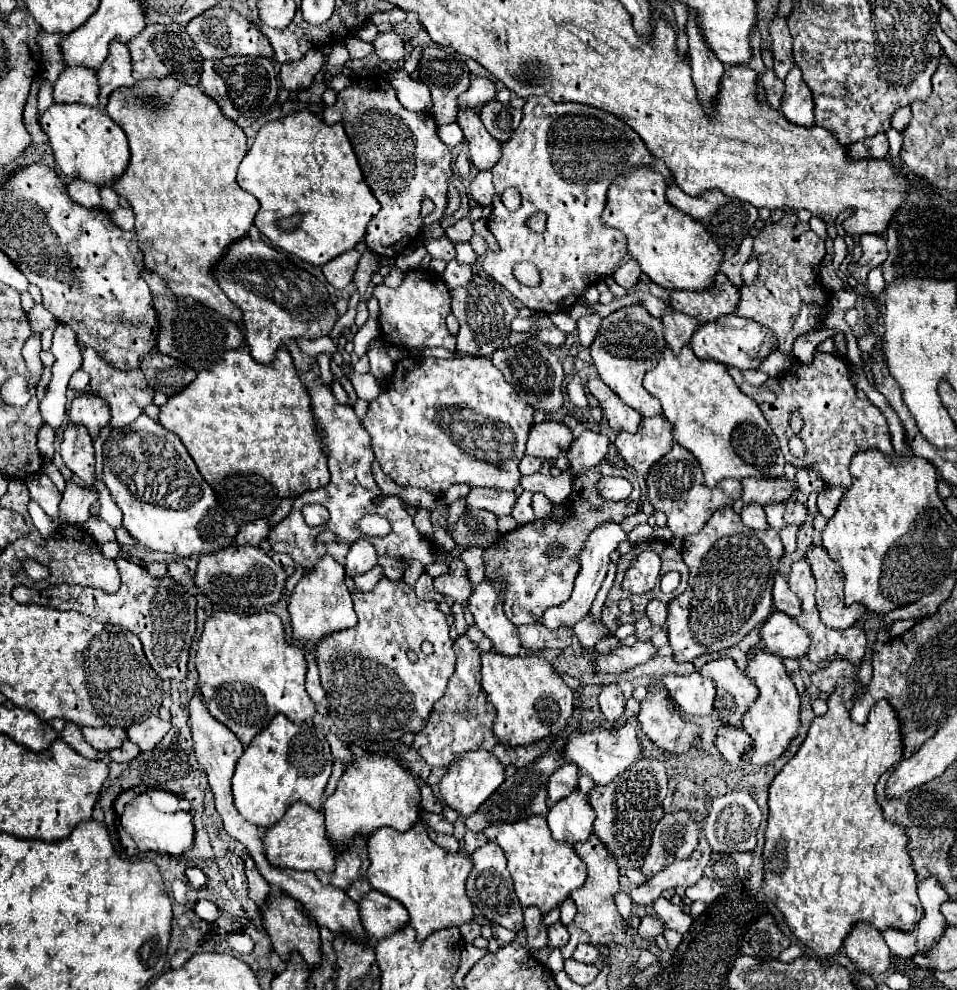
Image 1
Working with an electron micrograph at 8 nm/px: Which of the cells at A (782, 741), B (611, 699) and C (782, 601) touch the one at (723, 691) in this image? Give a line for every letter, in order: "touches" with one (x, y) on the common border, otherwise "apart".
A: touches (754, 700)
B: apart
C: apart

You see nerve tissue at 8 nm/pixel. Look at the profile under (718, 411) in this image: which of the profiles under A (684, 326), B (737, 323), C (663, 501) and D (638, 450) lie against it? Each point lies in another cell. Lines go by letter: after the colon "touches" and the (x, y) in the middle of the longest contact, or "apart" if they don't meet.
A: touches (673, 351)
B: touches (705, 359)
C: touches (701, 468)
D: touches (670, 425)

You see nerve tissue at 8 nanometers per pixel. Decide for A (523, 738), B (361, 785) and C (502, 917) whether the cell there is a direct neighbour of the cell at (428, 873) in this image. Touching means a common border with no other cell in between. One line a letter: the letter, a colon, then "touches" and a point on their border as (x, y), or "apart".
A: apart
B: touches (392, 828)
C: touches (465, 887)

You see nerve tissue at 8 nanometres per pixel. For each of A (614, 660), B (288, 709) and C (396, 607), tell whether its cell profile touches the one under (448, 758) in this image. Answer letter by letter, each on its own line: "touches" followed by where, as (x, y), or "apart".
A: apart
B: apart
C: touches (445, 689)

